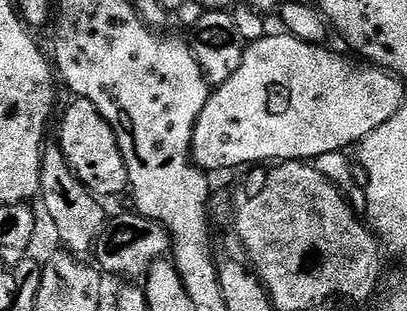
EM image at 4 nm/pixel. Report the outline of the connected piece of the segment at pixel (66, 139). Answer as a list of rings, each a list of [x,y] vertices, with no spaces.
[[[75,97],[67,105],[67,110],[58,118],[59,138],[57,144],[63,150],[69,167],[77,175],[77,179],[100,198],[108,199],[114,193],[128,188],[125,159],[121,155],[121,147],[117,147],[117,135],[113,135],[113,127],[105,123],[101,111],[89,103],[89,99]]]

